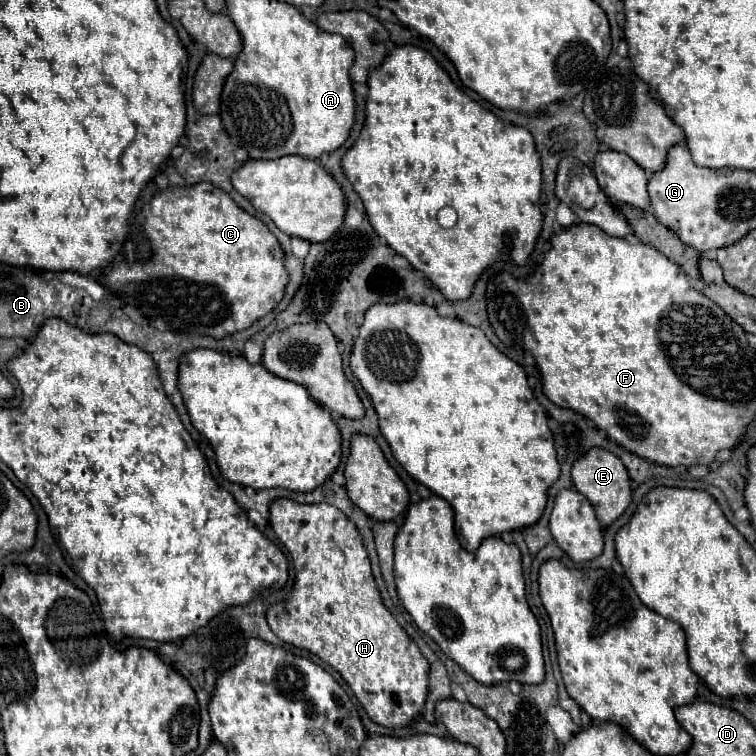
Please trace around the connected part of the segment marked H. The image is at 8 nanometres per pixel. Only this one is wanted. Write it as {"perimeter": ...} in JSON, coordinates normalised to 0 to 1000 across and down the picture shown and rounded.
{"perimeter":[[[369,660],[358,668],[356,694],[385,731],[392,757],[380,798],[366,796],[356,803],[353,819],[361,837],[388,856],[406,858],[448,888],[496,956],[517,964],[541,962],[562,935],[567,917],[567,874],[557,866],[552,851],[536,837],[525,819],[509,806],[491,758],[485,726],[470,692],[440,668],[396,668],[385,660]]]}

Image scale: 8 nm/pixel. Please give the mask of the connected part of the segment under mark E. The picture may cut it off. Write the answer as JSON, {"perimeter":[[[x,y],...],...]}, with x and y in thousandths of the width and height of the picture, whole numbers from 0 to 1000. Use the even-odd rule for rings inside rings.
{"perimeter":[[[787,591],[784,597],[779,597],[779,602],[769,604],[763,612],[758,612],[755,631],[758,631],[761,647],[766,652],[771,652],[784,665],[790,684],[792,684],[798,697],[806,697],[808,692],[813,692],[835,665],[837,647],[835,647],[832,626],[829,626],[827,615],[821,612],[821,607],[816,602],[800,597],[800,594]]]}

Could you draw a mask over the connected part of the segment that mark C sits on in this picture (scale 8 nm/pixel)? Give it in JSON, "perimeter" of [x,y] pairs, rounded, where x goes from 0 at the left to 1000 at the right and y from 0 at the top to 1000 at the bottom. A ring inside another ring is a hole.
{"perimeter":[[[279,239],[239,247],[239,255],[237,250],[208,255],[200,269],[189,271],[189,287],[189,303],[202,324],[205,337],[194,348],[157,348],[144,361],[134,364],[134,369],[142,385],[155,390],[160,401],[184,406],[197,419],[197,427],[208,435],[295,448],[332,433],[332,427],[358,414],[374,396],[382,361],[377,356],[377,335],[372,321],[343,287],[321,279]]]}

